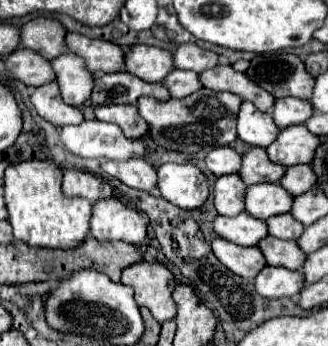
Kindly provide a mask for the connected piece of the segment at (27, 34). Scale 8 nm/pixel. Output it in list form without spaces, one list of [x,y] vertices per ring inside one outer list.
[[[37,17],[21,27],[21,47],[43,55],[47,61],[63,55],[65,29],[47,17]]]

